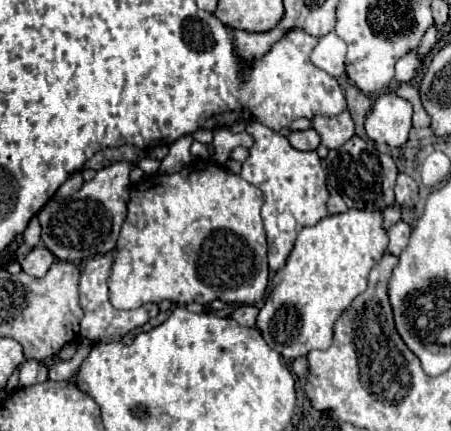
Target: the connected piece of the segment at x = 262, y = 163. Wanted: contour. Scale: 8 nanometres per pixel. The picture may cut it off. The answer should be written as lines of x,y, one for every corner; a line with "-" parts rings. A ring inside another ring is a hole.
249,122
245,130
253,136
255,144
249,148
249,158
243,162
241,178
247,180
249,184
257,186
265,194
261,218
265,224
265,234
267,234
267,244
269,244
269,252
267,252
269,268
275,272
285,264
299,230
303,226
313,226
327,216
325,204
327,204
329,192
325,186
327,184
325,170
321,166
317,152
295,150
283,134
267,128
259,122
-
279,216
293,217
296,226
288,231
279,230
279,226
277,226

